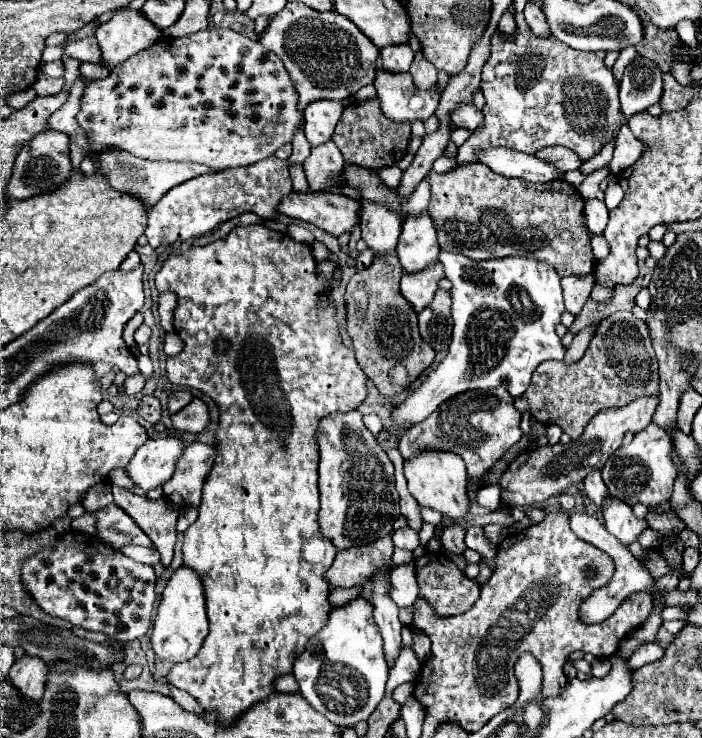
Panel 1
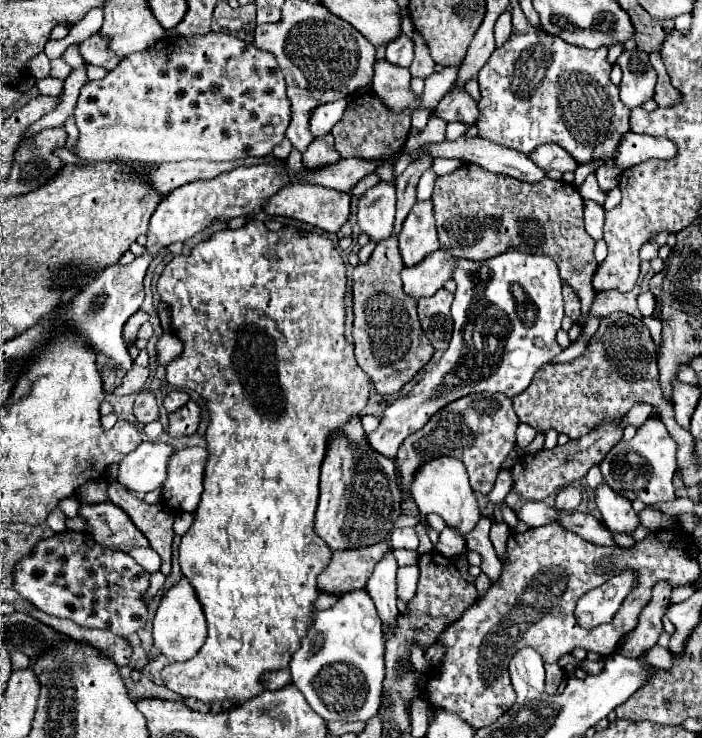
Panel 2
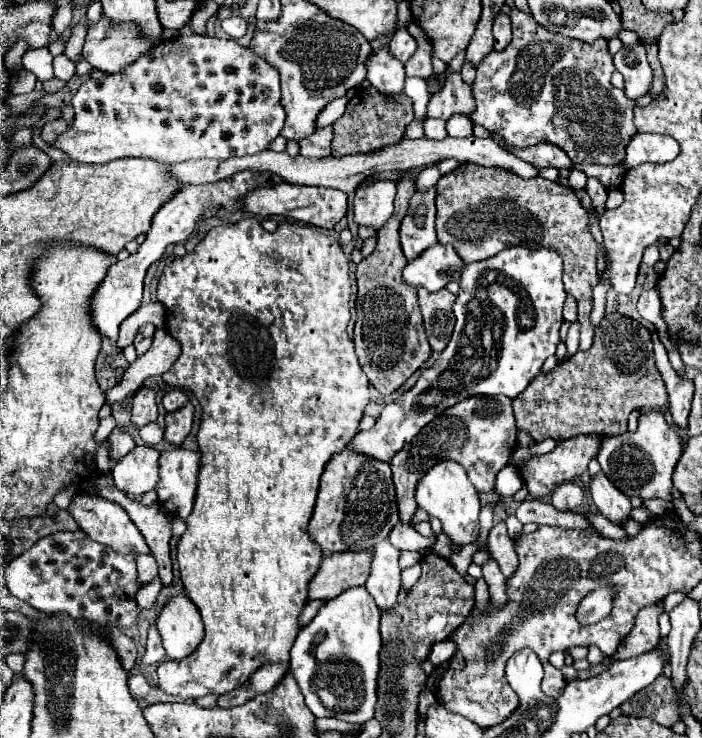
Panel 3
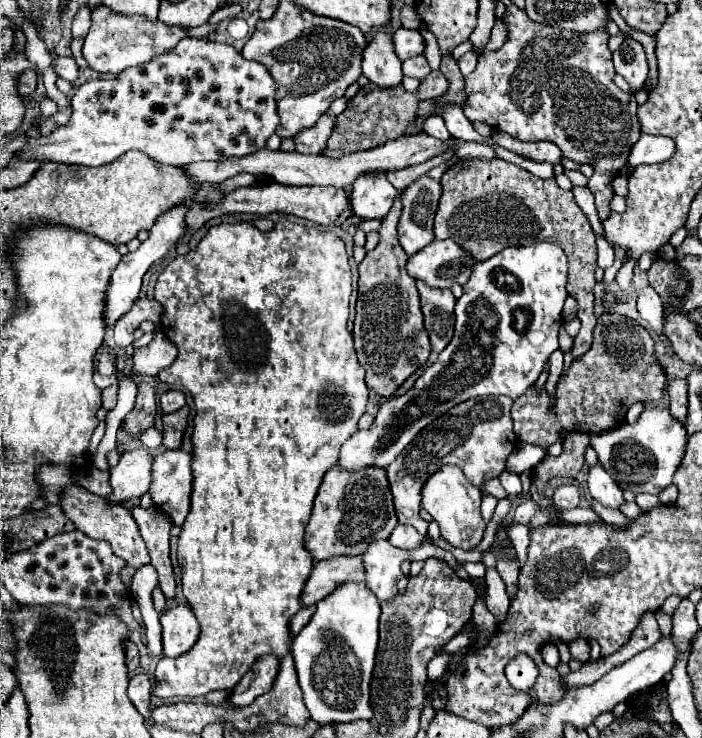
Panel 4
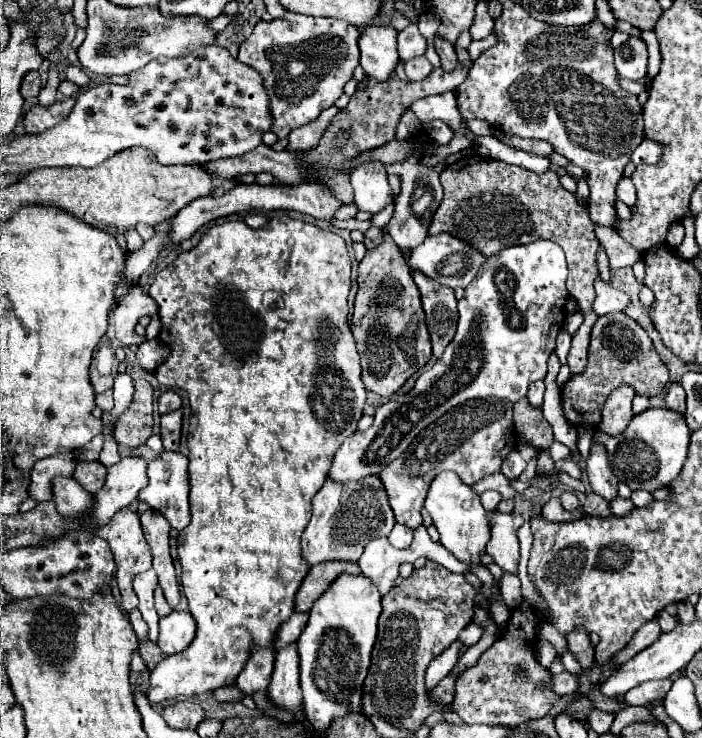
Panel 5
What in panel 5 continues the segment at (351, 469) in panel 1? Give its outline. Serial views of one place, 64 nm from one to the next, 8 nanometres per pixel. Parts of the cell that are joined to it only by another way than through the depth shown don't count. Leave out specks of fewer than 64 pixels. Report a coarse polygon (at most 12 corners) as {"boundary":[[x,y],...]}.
{"boundary":[[378,476],[326,480],[302,558],[358,562],[394,524]]}

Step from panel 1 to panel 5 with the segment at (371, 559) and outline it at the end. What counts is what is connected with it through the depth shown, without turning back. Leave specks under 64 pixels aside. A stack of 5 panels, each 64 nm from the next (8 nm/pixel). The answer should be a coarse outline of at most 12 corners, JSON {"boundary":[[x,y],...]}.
{"boundary":[[358,564],[310,566],[294,604],[308,612],[338,572],[360,572]]}

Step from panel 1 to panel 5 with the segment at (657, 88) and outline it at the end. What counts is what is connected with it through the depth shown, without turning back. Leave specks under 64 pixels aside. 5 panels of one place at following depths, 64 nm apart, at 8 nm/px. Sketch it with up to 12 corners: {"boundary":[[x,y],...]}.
{"boundary":[[642,38],[614,50],[618,76],[646,76],[648,52]]}

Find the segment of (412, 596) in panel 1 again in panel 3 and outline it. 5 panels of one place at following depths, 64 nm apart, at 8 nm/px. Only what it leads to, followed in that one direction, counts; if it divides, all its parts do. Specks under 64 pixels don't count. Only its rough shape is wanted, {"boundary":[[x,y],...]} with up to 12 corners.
{"boundary":[[421,564],[402,571],[401,584],[406,590],[417,582]]}

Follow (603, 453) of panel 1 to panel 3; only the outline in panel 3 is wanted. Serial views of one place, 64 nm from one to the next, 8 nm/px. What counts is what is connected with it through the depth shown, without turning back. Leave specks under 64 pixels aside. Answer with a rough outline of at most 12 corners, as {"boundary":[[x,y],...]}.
{"boundary":[[574,436],[532,458],[520,476],[532,498],[580,478],[598,436]]}

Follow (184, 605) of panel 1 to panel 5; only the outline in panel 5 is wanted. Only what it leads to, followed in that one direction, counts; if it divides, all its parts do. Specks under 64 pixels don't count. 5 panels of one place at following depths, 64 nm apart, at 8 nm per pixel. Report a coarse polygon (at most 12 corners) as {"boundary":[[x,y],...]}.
{"boundary":[[190,612],[160,618],[156,646],[164,656],[194,640]]}

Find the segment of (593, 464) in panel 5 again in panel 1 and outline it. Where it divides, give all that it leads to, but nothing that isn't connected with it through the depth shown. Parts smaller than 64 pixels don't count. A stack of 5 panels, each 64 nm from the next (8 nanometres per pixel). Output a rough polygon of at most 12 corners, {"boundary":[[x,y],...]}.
{"boundary":[[606,496],[604,526],[624,546],[648,528],[632,506]]}

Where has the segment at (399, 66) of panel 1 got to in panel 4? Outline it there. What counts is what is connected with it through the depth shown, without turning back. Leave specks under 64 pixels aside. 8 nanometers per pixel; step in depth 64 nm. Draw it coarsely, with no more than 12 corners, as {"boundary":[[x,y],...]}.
{"boundary":[[398,28],[394,44],[400,60],[422,54],[426,46],[418,30]]}

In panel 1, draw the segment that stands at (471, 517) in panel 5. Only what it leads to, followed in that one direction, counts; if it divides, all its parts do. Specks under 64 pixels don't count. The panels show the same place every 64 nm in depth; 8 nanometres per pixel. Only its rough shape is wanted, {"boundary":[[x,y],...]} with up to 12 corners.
{"boundary":[[454,452],[404,462],[420,506],[450,522],[470,508],[468,476]]}

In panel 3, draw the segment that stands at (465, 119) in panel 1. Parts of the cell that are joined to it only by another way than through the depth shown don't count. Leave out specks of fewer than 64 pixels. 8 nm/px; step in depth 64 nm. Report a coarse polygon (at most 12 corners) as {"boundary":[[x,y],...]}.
{"boundary":[[446,70],[446,84],[430,96],[426,118],[474,112],[470,86]]}

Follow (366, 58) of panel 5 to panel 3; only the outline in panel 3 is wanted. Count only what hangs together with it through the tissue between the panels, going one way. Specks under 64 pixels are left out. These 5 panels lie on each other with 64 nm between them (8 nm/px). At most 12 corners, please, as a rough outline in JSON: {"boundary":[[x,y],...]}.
{"boundary":[[388,46],[366,60],[366,78],[382,94],[404,88],[404,64]]}

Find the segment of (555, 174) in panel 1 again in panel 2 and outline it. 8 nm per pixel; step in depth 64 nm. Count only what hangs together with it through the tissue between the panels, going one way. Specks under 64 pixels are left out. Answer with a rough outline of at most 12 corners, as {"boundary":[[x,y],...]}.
{"boundary":[[486,138],[424,144],[406,154],[458,158],[524,182],[544,178],[526,154]]}

